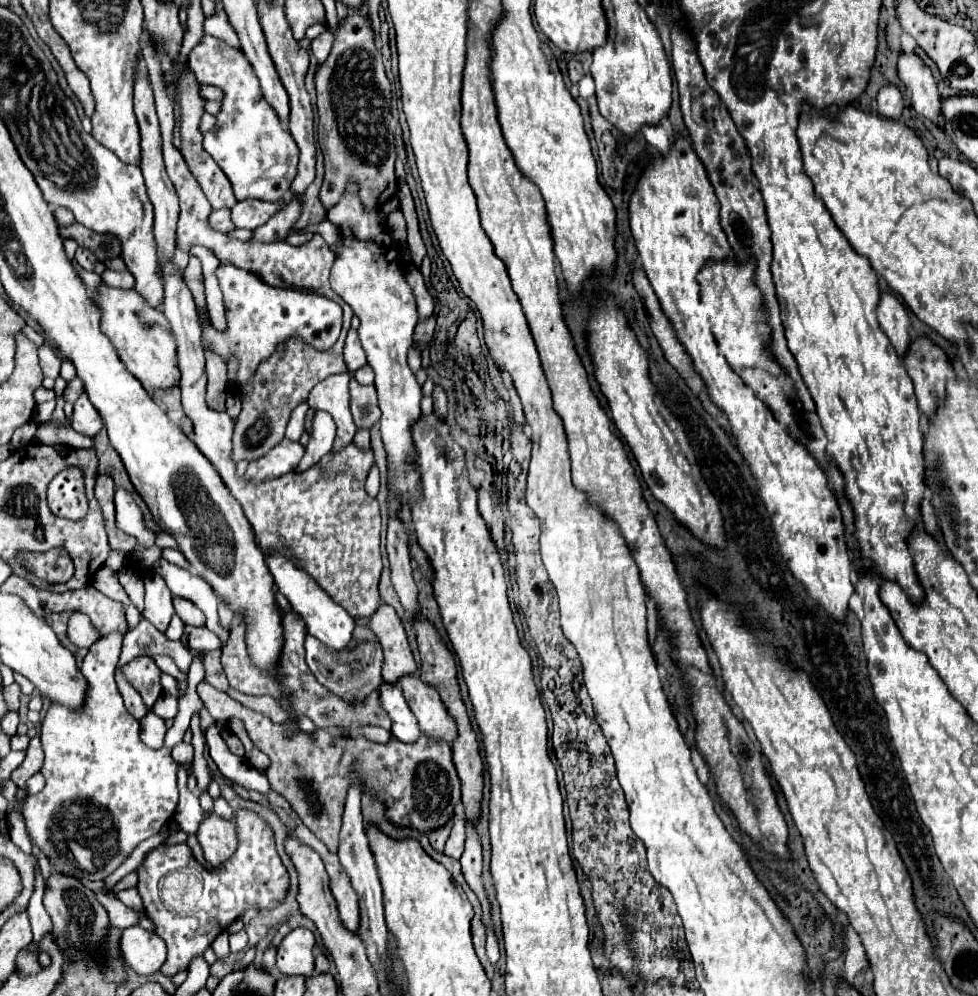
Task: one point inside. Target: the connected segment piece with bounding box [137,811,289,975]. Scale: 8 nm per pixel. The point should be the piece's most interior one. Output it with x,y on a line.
188,915

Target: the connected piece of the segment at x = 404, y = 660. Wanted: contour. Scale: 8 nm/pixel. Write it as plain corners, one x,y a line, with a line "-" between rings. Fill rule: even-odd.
381,603
375,617
369,617
369,627
375,631
379,643
383,645
385,665
383,665
383,683
397,683
405,675
415,675
417,665
407,643
405,629
395,609

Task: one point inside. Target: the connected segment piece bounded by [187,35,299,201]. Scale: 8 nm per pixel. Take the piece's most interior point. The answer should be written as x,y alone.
248,142

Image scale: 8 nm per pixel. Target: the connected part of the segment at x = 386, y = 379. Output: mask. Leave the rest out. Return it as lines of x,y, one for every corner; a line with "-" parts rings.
347,183
343,197
337,205
327,211
327,219
339,229
341,241
331,249
335,253
335,265
331,269
331,289
341,295
341,299
359,317
359,339
367,353
367,363
375,371
375,389
381,407
381,435
387,449
387,459
393,469
395,489
403,495
403,509
399,517
405,525
411,525
409,495
419,491
417,465
409,463
413,459
411,425
421,415
421,385
415,381
407,365
407,351
413,345
413,329
417,325
417,305
413,291
399,267
397,247
393,247
393,237
385,227
385,213
381,209
367,209
357,195
357,185

